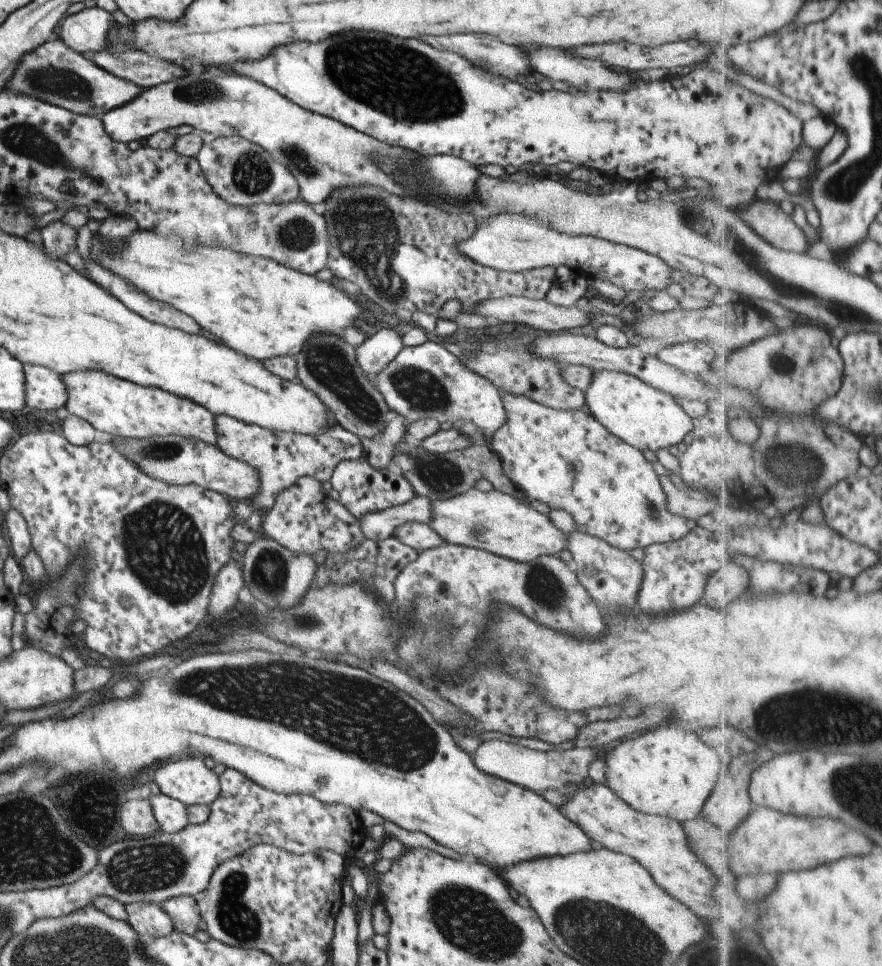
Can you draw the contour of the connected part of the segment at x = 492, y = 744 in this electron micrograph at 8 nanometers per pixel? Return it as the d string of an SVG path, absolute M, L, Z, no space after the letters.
M498 736L483 739L483 742L475 750L472 759L475 766L481 768L483 772L540 794L544 790L560 790L567 782L570 782L567 785L573 787L581 786L583 784L581 780L587 774L587 765L595 757L601 756L605 750L606 746L602 748L571 747L567 750L539 751L521 746L521 744L513 744L511 739Z

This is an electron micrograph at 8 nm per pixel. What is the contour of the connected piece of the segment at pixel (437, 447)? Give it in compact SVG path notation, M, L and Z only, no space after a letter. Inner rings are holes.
M452 426L448 430L437 431L431 437L427 437L420 441L419 446L431 454L435 453L450 453L455 451L462 451L471 445L475 445L472 436L468 435L464 427L461 426L461 431L457 426Z

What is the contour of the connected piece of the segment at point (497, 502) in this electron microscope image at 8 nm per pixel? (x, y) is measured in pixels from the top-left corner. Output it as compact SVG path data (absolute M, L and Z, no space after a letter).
M474 486L459 495L430 502L428 524L445 543L473 547L522 563L540 556L558 556L565 549L565 535L543 513L495 489L483 492Z

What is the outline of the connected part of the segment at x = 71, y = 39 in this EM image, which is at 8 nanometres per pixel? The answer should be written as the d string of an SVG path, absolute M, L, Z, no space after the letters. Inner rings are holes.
M94 3L61 20L57 35L69 48L85 56L101 52L106 47L107 29L116 23L109 13Z

